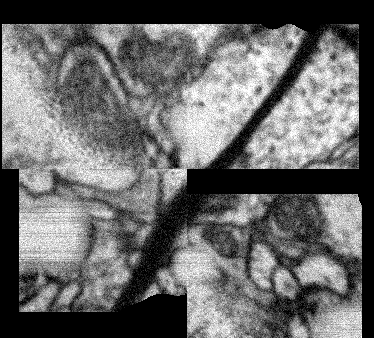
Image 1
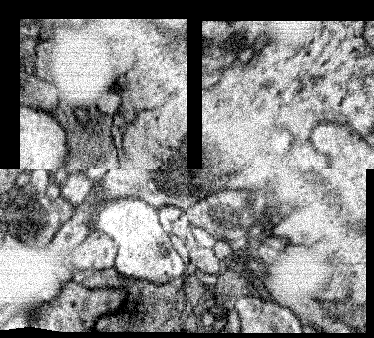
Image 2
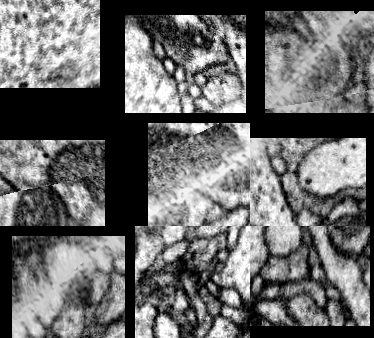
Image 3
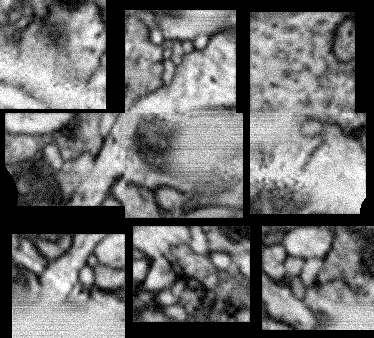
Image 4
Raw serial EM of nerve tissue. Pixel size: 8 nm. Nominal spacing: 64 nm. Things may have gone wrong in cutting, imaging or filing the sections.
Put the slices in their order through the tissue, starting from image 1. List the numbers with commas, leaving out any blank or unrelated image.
1, 3, 4, 2

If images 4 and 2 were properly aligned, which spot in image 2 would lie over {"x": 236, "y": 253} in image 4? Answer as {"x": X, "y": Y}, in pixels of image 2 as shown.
{"x": 234, "y": 246}

